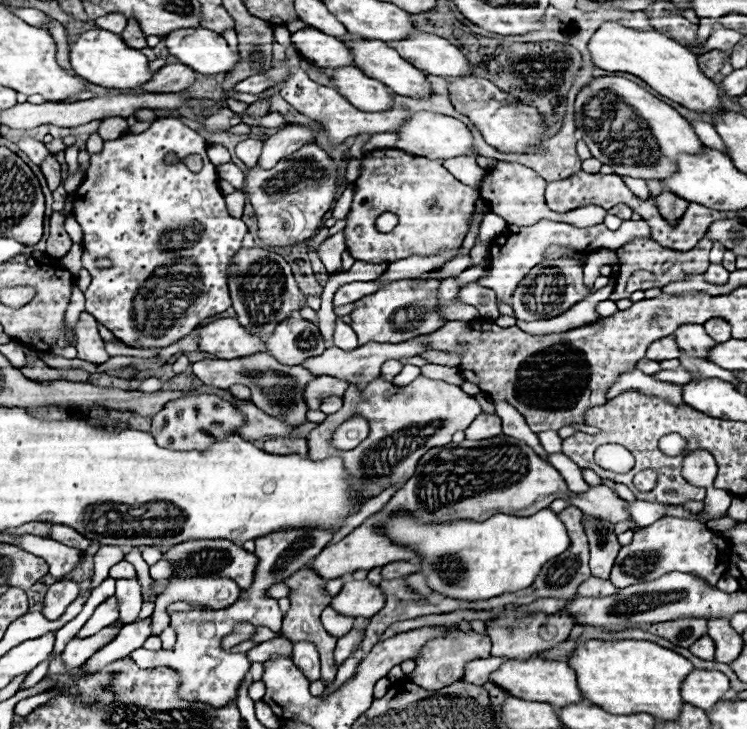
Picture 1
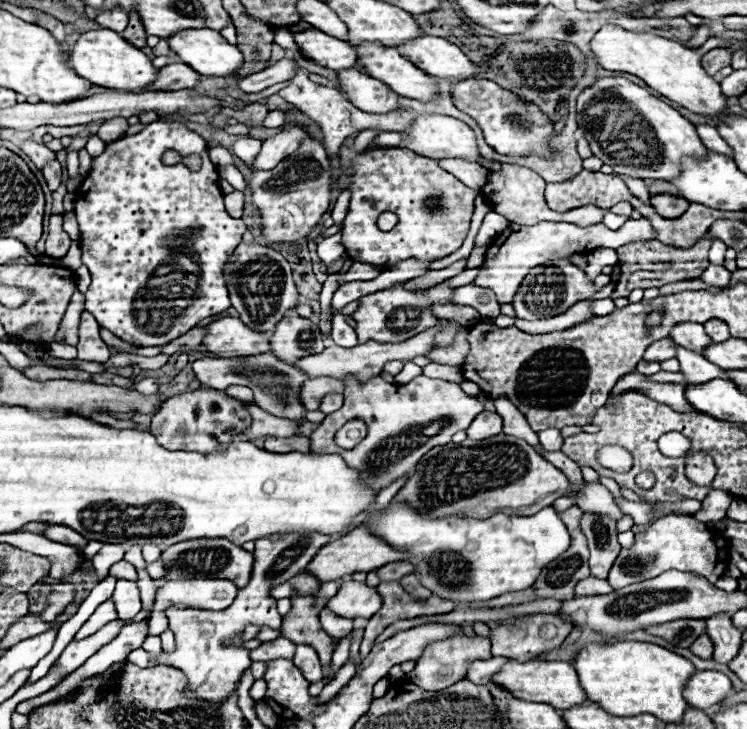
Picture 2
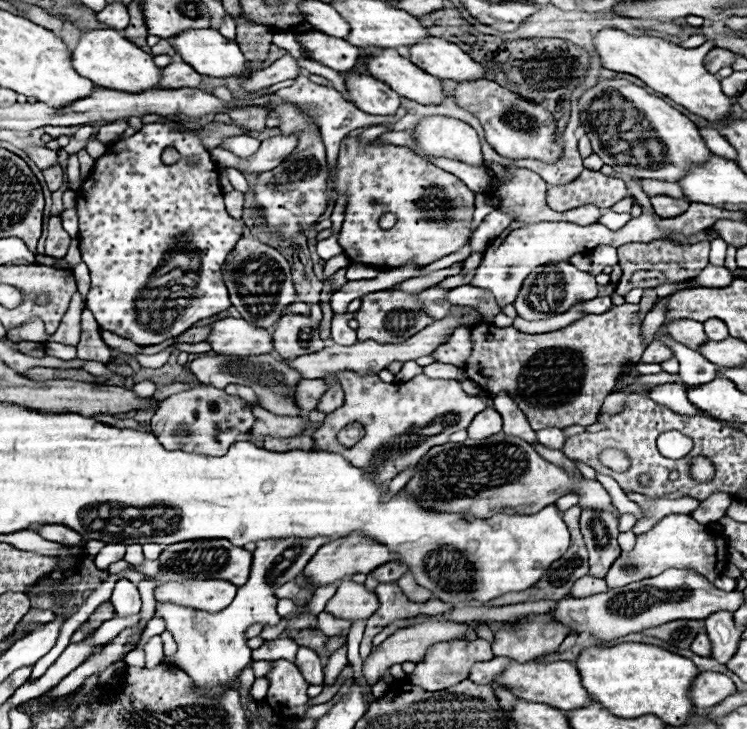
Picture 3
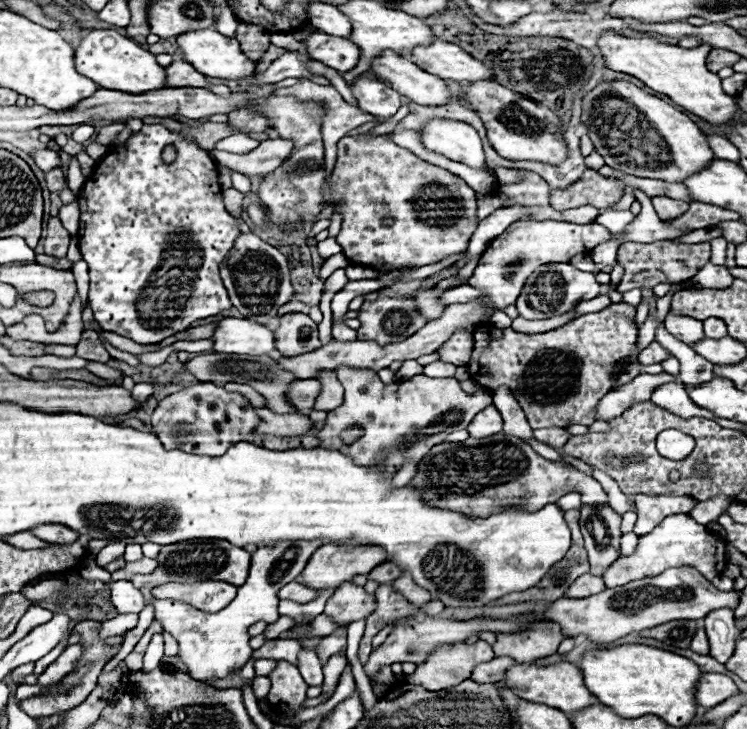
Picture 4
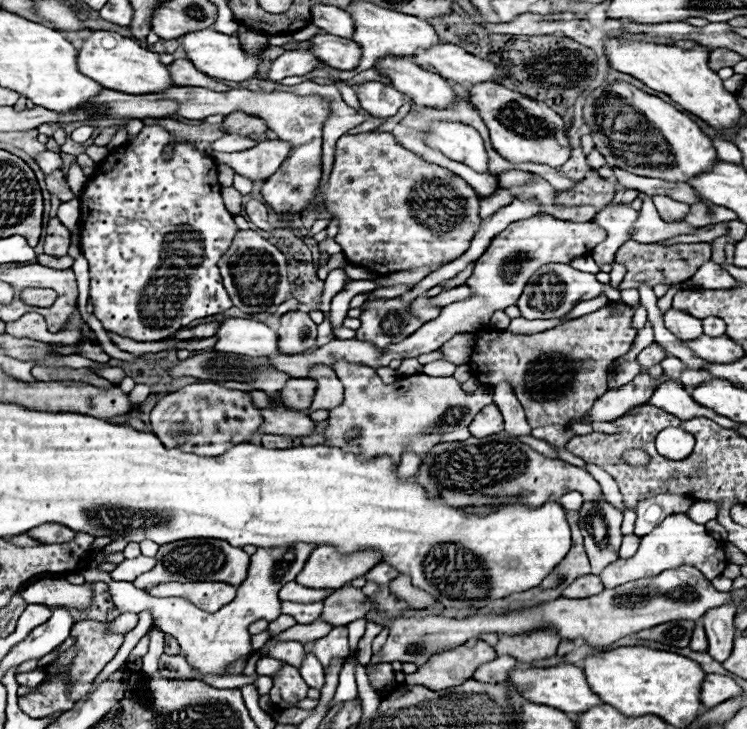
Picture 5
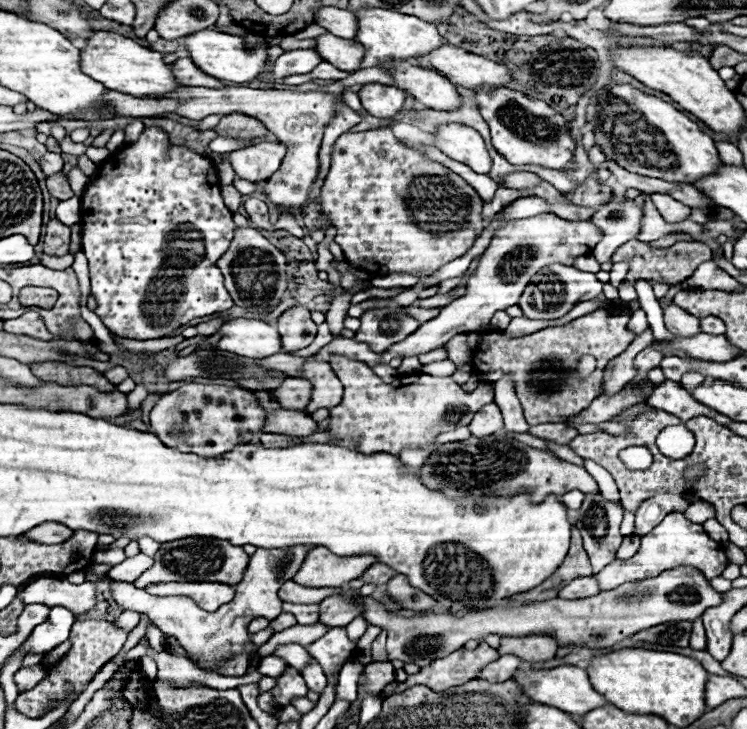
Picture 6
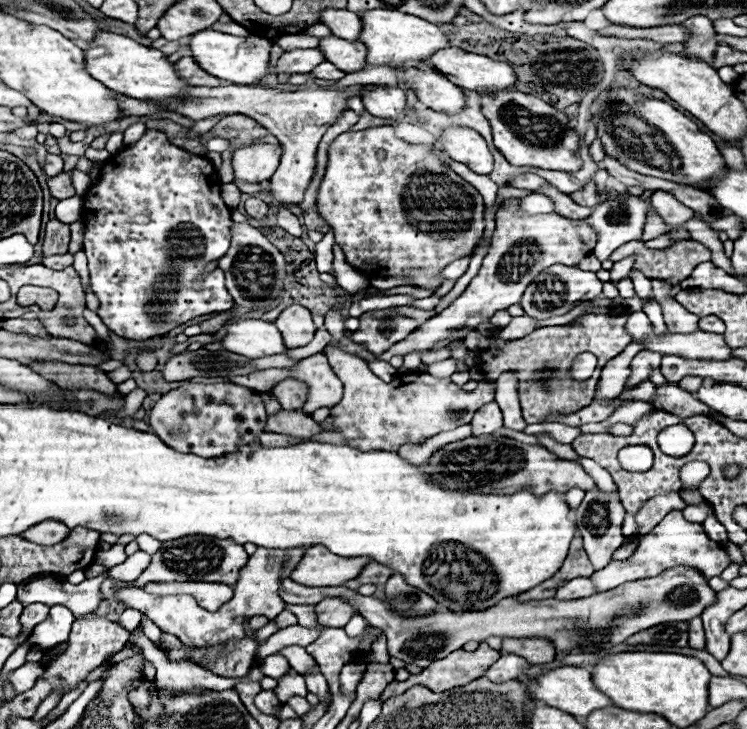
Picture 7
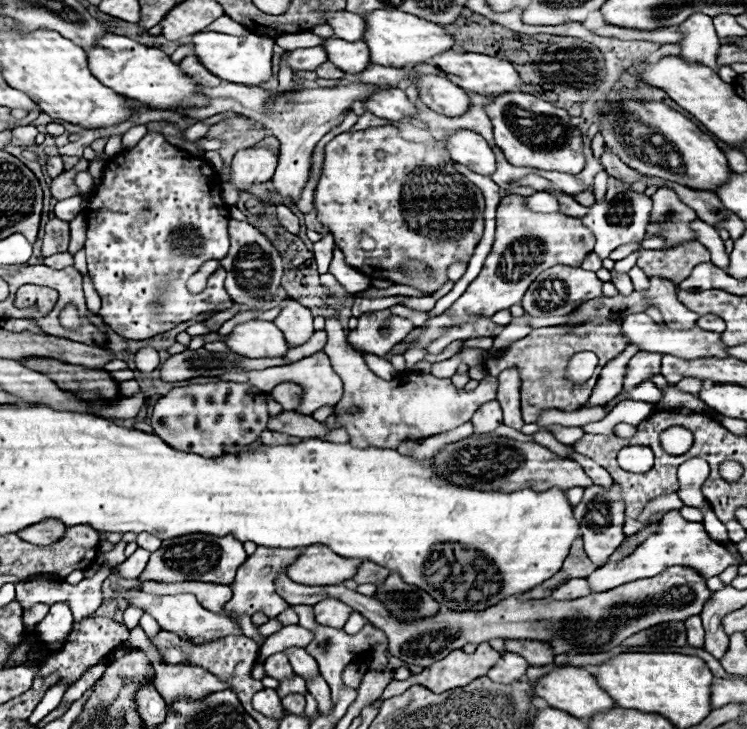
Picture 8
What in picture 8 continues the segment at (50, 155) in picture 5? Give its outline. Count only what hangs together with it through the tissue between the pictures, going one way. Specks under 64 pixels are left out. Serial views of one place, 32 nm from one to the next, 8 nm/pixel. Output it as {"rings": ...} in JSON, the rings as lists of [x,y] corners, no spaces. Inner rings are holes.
{"rings":[[[50,156],[46,158],[46,172],[50,178],[56,178],[58,174],[62,174],[62,158],[60,156]]]}

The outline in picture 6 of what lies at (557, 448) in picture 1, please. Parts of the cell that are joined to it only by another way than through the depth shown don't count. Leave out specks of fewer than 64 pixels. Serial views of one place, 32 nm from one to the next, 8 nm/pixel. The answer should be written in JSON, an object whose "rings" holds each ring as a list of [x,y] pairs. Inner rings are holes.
{"rings":[[[540,424],[540,426],[532,426],[530,434],[544,440],[552,440],[560,446],[566,446],[578,432],[568,424]]]}

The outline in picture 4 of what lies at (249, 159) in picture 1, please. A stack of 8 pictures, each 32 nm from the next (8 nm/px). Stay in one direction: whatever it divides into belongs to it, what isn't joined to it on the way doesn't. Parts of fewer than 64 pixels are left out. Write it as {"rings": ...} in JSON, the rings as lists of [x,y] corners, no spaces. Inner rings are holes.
{"rings":[[[232,134],[228,138],[224,138],[215,149],[218,150],[228,150],[228,152],[236,154],[246,154],[246,152],[252,152],[260,142],[246,136],[246,134]]]}

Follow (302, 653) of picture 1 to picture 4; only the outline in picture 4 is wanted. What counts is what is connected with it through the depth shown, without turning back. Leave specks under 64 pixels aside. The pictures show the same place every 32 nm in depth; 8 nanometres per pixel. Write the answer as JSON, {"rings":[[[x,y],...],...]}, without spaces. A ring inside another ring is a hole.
{"rings":[[[302,648],[302,652],[298,654],[298,668],[300,668],[300,674],[304,676],[304,680],[310,686],[322,686],[322,680],[324,680],[322,664],[320,664],[314,650]]]}

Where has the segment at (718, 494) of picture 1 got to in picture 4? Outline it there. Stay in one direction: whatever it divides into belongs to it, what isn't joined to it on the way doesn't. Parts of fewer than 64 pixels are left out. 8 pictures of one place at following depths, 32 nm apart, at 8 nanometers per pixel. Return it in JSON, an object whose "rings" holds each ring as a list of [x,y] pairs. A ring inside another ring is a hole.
{"rings":[[[714,496],[710,500],[704,500],[704,502],[698,502],[698,506],[690,512],[690,516],[700,522],[700,524],[710,524],[710,522],[716,522],[722,512],[728,508],[728,498],[726,496]]]}

